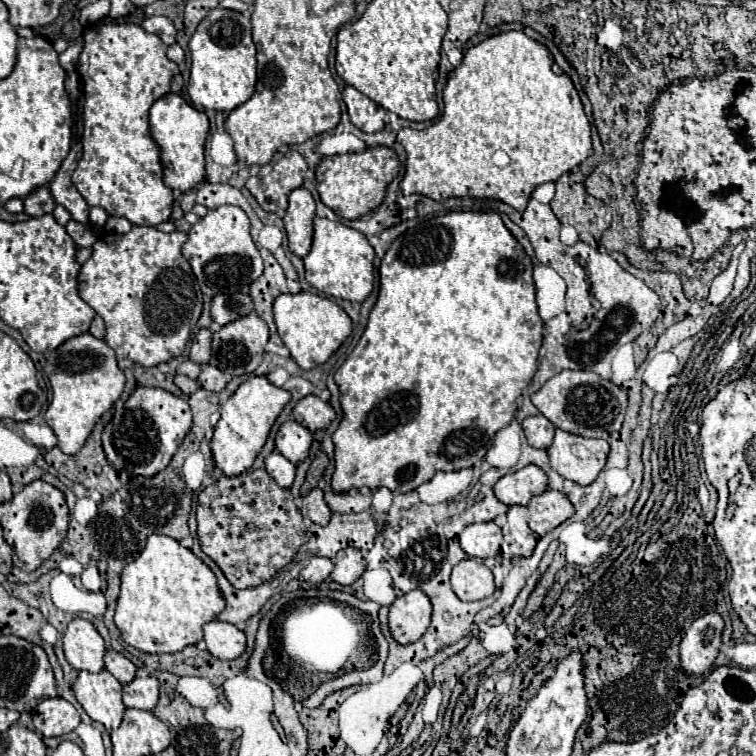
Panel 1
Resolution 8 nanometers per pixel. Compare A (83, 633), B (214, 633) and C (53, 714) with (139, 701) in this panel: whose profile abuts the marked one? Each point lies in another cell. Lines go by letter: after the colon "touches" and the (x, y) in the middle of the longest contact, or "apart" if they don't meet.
A: apart
B: apart
C: apart

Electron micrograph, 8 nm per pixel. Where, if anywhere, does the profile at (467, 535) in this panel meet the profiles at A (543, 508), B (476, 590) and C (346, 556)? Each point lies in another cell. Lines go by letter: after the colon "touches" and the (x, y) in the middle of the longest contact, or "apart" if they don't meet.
A: apart
B: touches (475, 558)
C: apart

